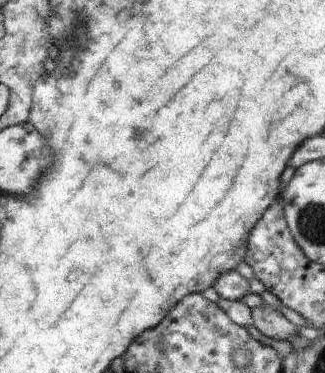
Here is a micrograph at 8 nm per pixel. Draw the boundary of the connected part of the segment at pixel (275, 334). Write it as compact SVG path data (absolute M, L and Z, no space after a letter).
M265 302L251 309L251 317L254 327L257 327L265 337L289 341L291 337L299 334L299 329L295 324L287 320L279 309Z

